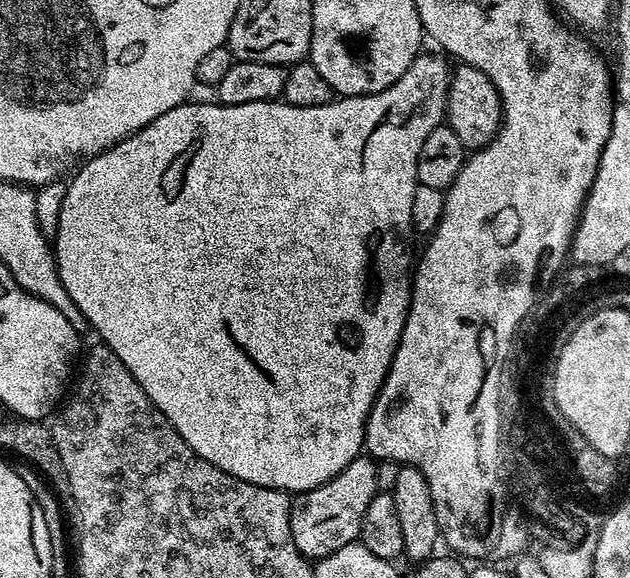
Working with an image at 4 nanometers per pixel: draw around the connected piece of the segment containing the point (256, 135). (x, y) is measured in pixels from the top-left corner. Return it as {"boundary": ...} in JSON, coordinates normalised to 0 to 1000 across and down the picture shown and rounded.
{"boundary":[[[667,92],[667,93],[665,93],[665,97],[663,97],[663,99],[662,99],[662,100],[659,100],[659,104],[657,104],[657,106],[656,106],[656,112],[649,112],[649,119],[643,119],[643,126],[637,126],[637,133],[635,133],[635,135],[633,135],[633,137],[632,137],[632,138],[630,138],[630,140],[624,140],[624,147],[617,147],[617,154],[605,154],[605,161],[592,161],[592,163],[590,163],[590,164],[554,164],[554,166],[549,166],[549,168],[532,168],[532,170],[527,170],[527,173],[525,173],[525,176],[524,176],[524,178],[517,178],[517,180],[516,180],[516,182],[513,182],[513,183],[510,183],[510,185],[467,185],[467,183],[465,183],[465,182],[459,182],[459,180],[457,180],[457,178],[451,178],[451,176],[448,176],[448,175],[408,175],[408,176],[406,176],[406,178],[390,178],[390,180],[389,180],[389,182],[363,182],[363,180],[362,180],[362,178],[349,178],[349,176],[346,176],[346,175],[337,175],[337,178],[308,178],[308,175],[298,175],[298,176],[294,176],[294,178],[289,178],[289,180],[287,180],[287,182],[281,182],[281,183],[279,183],[279,185],[276,185],[276,187],[275,187],[275,189],[268,189],[268,196],[256,196],[256,202],[249,202],[249,204],[248,204],[248,206],[244,206],[244,208],[243,208],[243,209],[237,209],[237,216],[230,216],[230,218],[229,218],[229,220],[227,220],[227,221],[225,221],[225,223],[224,223],[224,225],[222,225],[222,227],[214,227],[214,228],[211,228],[211,232],[208,232],[208,234],[202,234],[202,235],[198,235],[198,237],[197,237],[197,240],[195,240],[195,242],[192,242],[192,246],[190,246],[190,247],[183,247],[183,249],[181,249],[181,251],[179,251],[179,253],[178,253],[178,254],[173,254],[173,256],[170,256],[170,260],[168,260],[168,261],[160,261],[160,263],[157,263],[157,266],[154,266],[154,268],[146,268],[146,270],[143,270],[143,273],[140,273],[140,275],[138,275],[138,277],[137,277],[137,280],[133,280],[133,282],[132,282],[132,284],[130,284],[130,287],[132,287],[132,285],[133,285],[133,289],[132,289],[132,291],[129,291],[129,292],[127,292],[127,296],[125,296],[125,298],[122,298],[122,299],[121,299],[121,303],[119,303],[119,304],[116,304],[116,306],[114,306],[114,310],[113,310],[113,318],[110,318],[110,320],[108,320],[108,324],[106,324],[106,332],[103,332],[103,334],[102,334],[102,337],[100,337],[100,353],[97,353],[97,355],[95,355],[95,358],[94,358],[94,388],[90,388],[90,389],[89,389],[89,393],[87,393],[87,413],[86,413],[86,407],[84,407],[84,433],[86,433],[86,436],[87,436],[87,457],[89,457],[89,458],[90,458],[90,465],[92,465],[92,467],[94,467],[94,478],[95,478],[95,479],[97,479],[97,493],[103,493],[103,507],[110,507],[110,514],[116,514],[116,528],[122,528],[122,535],[129,535],[129,542],[130,542],[130,543],[132,543],[132,547],[133,547],[133,548],[137,548],[137,552],[138,552],[138,564],[140,564],[140,567],[143,567],[143,571],[144,571],[144,573],[146,573],[146,574],[148,574],[148,573],[149,573],[149,571],[151,571],[151,573],[152,573],[152,576],[154,576],[154,578],[157,578],[157,580],[159,580],[159,583],[160,583],[160,585],[163,585],[163,587],[159,587],[159,588],[160,588],[160,593],[162,593],[162,599],[165,599],[165,600],[171,600],[171,602],[173,602],[173,604],[179,604],[179,611],[186,611],[186,618],[187,618],[187,619],[189,619],[189,623],[190,623],[190,625],[192,625],[192,631],[198,631],[198,638],[205,638],[205,645],[211,645],[211,652],[213,652],[213,654],[214,654],[214,657],[216,657],[216,659],[217,659],[217,666],[224,666],[224,673],[230,673],[230,680],[232,680],[232,682],[233,682],[233,685],[235,685],[235,687],[237,687],[237,694],[243,694],[243,701],[244,701],[244,702],[246,702],[246,704],[248,704],[248,706],[249,706],[249,708],[256,708],[256,715],[257,715],[257,716],[259,716],[259,718],[260,718],[260,720],[262,720],[262,721],[263,721],[263,725],[265,725],[265,727],[268,727],[268,728],[270,728],[270,730],[271,730],[271,734],[273,734],[273,735],[275,735],[275,742],[281,742],[281,749],[283,749],[283,751],[284,751],[284,753],[286,753],[286,756],[289,756],[289,758],[290,758],[290,760],[292,760],[292,763],[294,763],[294,765],[297,765],[297,766],[298,766],[298,770],[302,770],[302,772],[303,772],[303,773],[305,773],[305,777],[306,777],[306,779],[308,779],[308,780],[311,780],[311,784],[314,784],[314,785],[316,785],[316,787],[317,787],[317,789],[319,789],[319,792],[321,792],[321,794],[324,794],[324,796],[325,796],[325,798],[332,798],[332,799],[333,799],[333,801],[337,801],[337,803],[338,803],[338,804],[344,804],[344,811],[351,811],[351,813],[352,813],[352,815],[356,815],[356,817],[357,817],[357,818],[363,818],[363,820],[365,820],[365,822],[368,822],[368,824],[370,824],[370,825],[376,825],[376,827],[378,827],[378,829],[381,829],[381,830],[383,830],[383,832],[389,832],[389,834],[390,834],[390,836],[394,836],[394,837],[395,837],[395,839],[414,839],[414,841],[416,841],[416,843],[419,843],[419,844],[421,844],[421,846],[440,846],[440,848],[441,848],[441,849],[454,849],[454,851],[457,851],[457,853],[479,853],[479,851],[487,851],[487,849],[494,849],[494,848],[500,848],[500,846],[503,846],[503,844],[505,844],[505,843],[506,843],[506,841],[513,841],[513,839],[516,839],[516,837],[517,837],[517,836],[519,836],[519,834],[521,834],[521,832],[524,832],[524,829],[529,829],[529,827],[532,827],[532,825],[535,825],[535,822],[537,822],[537,820],[538,820],[538,818],[541,818],[541,817],[543,817],[543,813],[544,813],[544,811],[548,811],[548,808],[549,808],[549,806],[551,806],[551,804],[554,804],[554,803],[556,803],[556,801],[557,801],[557,799],[559,799],[559,798],[560,798],[560,796],[562,796],[562,794],[563,794],[563,792],[567,792],[567,791],[570,791],[570,789],[571,789],[571,787],[573,787],[573,782],[575,782],[575,780],[576,780],[576,779],[578,779],[578,773],[579,773],[579,768],[578,768],[578,763],[576,763],[576,758],[578,758],[578,756],[579,756],[579,742],[581,742],[581,740],[583,740],[583,723],[584,723],[584,721],[586,721],[586,715],[587,715],[587,713],[589,713],[589,702],[590,702],[590,701],[594,701],[594,699],[595,699],[595,690],[597,690],[597,687],[598,687],[598,685],[602,685],[602,676],[603,676],[603,675],[605,675],[605,673],[606,673],[606,671],[608,671],[608,661],[610,661],[610,659],[611,659],[611,652],[613,652],[613,651],[614,651],[614,647],[616,647],[616,645],[617,645],[617,638],[619,638],[619,637],[621,637],[621,626],[622,626],[622,625],[624,625],[624,618],[625,618],[625,616],[627,616],[627,606],[629,606],[629,604],[630,604],[630,597],[632,597],[632,595],[633,595],[633,592],[635,592],[635,590],[637,590],[637,576],[638,576],[638,574],[640,574],[640,571],[641,571],[641,569],[643,569],[643,555],[644,555],[644,554],[646,554],[646,543],[648,543],[648,542],[649,542],[649,535],[651,535],[651,533],[652,533],[652,491],[654,491],[654,488],[656,488],[656,441],[654,441],[654,448],[652,448],[652,407],[654,407],[654,408],[656,408],[656,394],[654,394],[654,386],[652,386],[652,377],[654,377],[654,375],[656,375],[656,341],[657,341],[657,327],[659,327],[659,324],[660,324],[660,315],[659,315],[659,308],[660,308],[660,306],[662,306],[662,272],[663,272],[663,270],[665,270],[665,266],[667,266],[667,265],[668,265],[668,251],[675,251],[675,237],[681,237],[681,230],[687,230],[687,223],[689,223],[689,221],[690,221],[690,220],[695,220],[695,218],[698,218],[698,215],[702,215],[702,213],[703,213],[703,211],[705,211],[705,206],[706,206],[706,201],[708,201],[708,197],[710,197],[710,161],[711,161],[711,156],[713,156],[713,152],[714,152],[714,149],[716,149],[716,133],[717,133],[717,128],[719,128],[719,123],[717,123],[717,118],[716,118],[716,116],[714,116],[714,114],[713,114],[713,116],[711,116],[711,118],[710,118],[710,109],[708,109],[708,106],[710,106],[710,107],[711,107],[711,104],[710,104],[710,102],[708,102],[708,100],[705,100],[705,97],[703,97],[703,95],[702,95],[702,93],[697,93],[697,95],[678,95],[678,92]]]}

